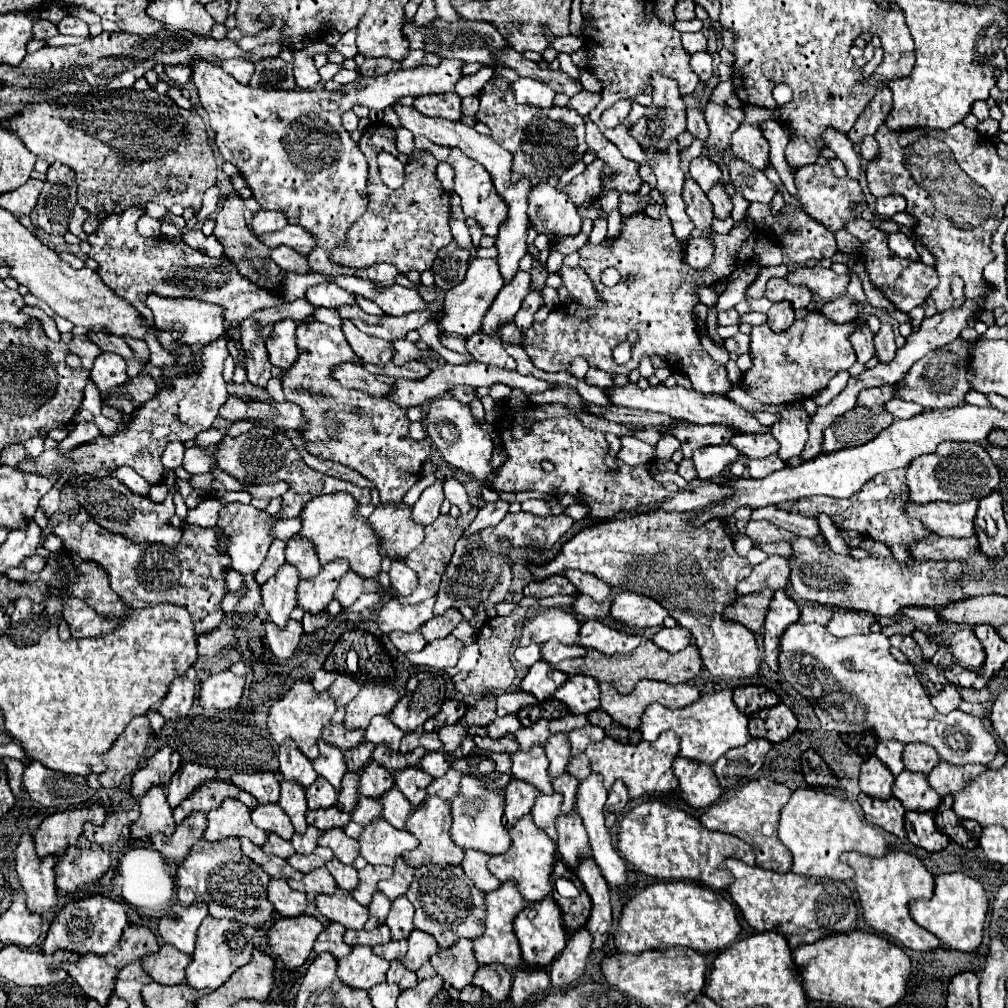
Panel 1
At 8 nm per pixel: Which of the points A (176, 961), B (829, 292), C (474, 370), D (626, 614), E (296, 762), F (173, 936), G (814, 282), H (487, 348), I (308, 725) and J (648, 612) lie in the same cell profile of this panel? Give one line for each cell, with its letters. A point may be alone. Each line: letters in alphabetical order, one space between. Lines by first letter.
A
B G
C
D J
E
F
H
I

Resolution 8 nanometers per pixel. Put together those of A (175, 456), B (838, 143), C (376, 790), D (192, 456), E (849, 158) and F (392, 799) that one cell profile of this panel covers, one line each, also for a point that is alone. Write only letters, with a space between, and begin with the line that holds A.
A
B E
C
D
F

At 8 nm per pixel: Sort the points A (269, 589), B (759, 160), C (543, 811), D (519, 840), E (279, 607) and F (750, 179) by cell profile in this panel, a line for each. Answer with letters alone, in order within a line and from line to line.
A E
B
C
D
F

